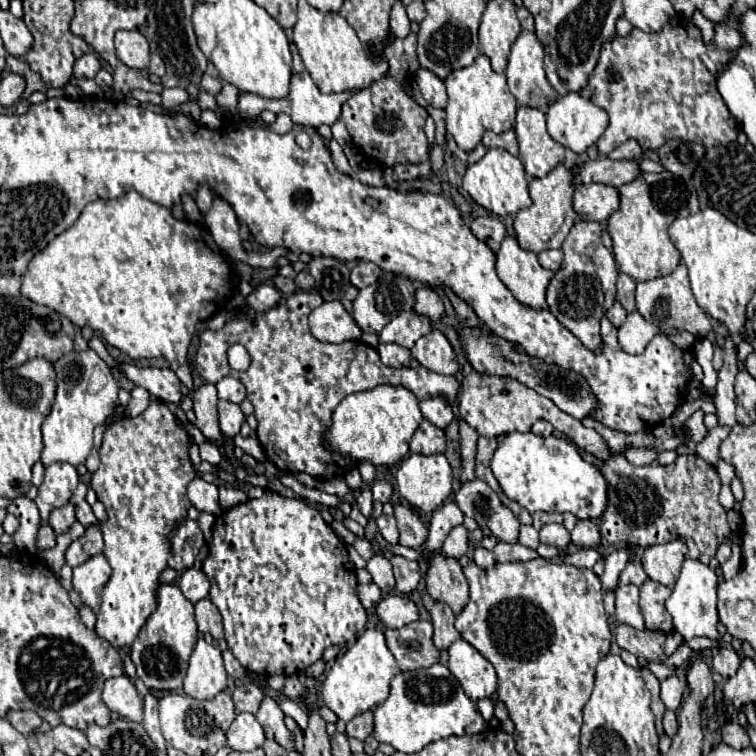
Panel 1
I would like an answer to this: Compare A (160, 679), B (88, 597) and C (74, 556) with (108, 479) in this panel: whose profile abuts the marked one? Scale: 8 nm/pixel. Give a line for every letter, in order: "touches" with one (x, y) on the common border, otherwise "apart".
A: touches (148, 616)
B: touches (106, 582)
C: touches (102, 536)

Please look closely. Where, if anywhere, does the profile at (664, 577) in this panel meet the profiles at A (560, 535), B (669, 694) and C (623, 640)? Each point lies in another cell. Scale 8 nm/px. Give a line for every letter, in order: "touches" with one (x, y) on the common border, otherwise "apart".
A: apart
B: apart
C: apart

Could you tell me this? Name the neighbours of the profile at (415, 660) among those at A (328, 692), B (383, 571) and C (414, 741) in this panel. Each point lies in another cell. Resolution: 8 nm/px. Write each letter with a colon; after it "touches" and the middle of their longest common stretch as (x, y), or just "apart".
A: touches (388, 647)
B: apart
C: touches (421, 668)

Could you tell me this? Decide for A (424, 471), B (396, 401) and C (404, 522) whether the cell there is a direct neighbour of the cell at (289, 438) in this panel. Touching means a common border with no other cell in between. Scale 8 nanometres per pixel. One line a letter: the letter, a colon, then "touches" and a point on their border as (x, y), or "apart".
A: apart
B: touches (348, 395)
C: apart

